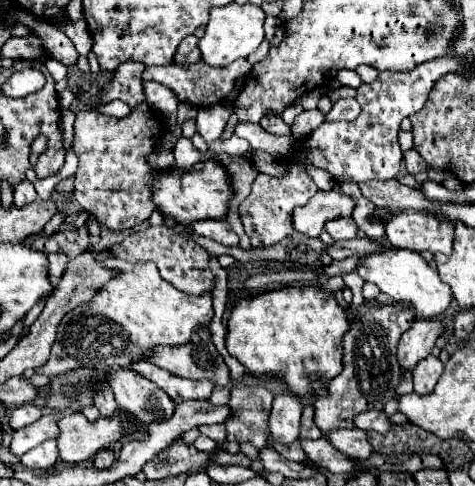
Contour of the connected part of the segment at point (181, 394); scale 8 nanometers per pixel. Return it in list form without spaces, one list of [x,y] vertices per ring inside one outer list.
[[[139,361],[137,365],[131,367],[135,373],[143,375],[145,379],[153,381],[157,387],[161,387],[175,403],[187,401],[187,399],[207,399],[211,395],[211,391],[215,389],[213,385],[209,385],[209,381],[187,381],[187,379],[179,379],[173,373],[149,363],[149,361]]]

